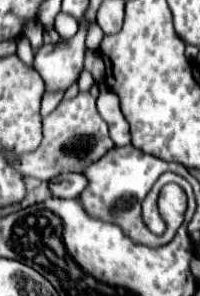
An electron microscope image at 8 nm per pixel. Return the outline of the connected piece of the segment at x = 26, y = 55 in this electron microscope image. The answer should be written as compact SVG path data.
M18 36L18 38L16 38L16 44L18 44L18 52L16 52L18 58L32 66L32 56L34 56L34 52L32 52L32 46L30 46L28 38L26 38L26 36Z

